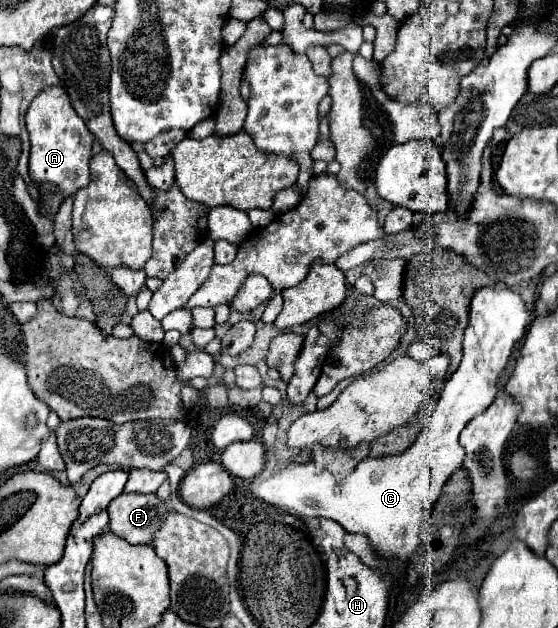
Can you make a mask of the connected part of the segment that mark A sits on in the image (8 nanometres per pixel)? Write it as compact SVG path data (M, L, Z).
M58 86L44 88L30 104L26 112L26 128L30 132L30 160L28 172L36 186L54 184L54 190L68 198L80 188L88 186L90 156L92 156L92 132L88 132L84 120L74 112L68 94Z

